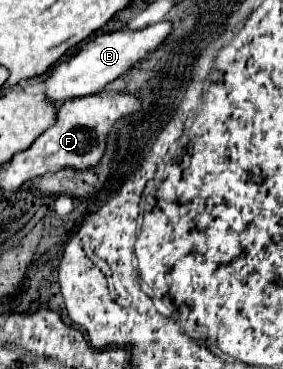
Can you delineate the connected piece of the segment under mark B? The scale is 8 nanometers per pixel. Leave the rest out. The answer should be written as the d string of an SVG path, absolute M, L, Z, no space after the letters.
M159 21L143 29L119 29L113 33L97 35L95 39L87 41L79 49L79 53L75 53L69 61L61 61L51 69L45 81L47 97L51 101L63 103L73 97L83 97L83 95L103 91L111 81L115 81L117 77L127 73L131 67L141 63L151 51L159 49L165 43L165 39L171 35L171 29L173 29L171 21Z

